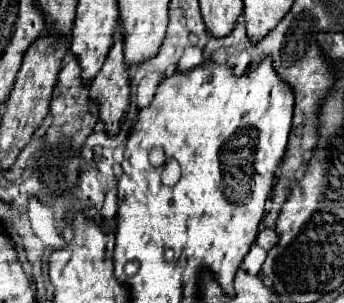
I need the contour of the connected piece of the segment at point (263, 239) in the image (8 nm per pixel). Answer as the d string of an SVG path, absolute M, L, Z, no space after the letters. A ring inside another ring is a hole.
M261 229L255 243L257 243L259 247L263 247L265 251L269 251L269 249L277 243L277 233L275 233L275 229Z

